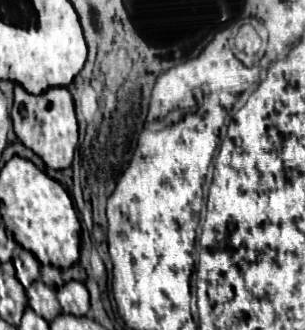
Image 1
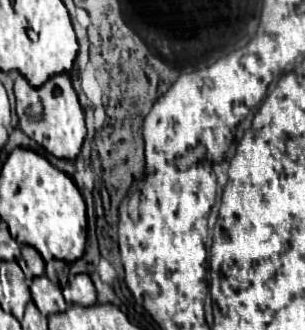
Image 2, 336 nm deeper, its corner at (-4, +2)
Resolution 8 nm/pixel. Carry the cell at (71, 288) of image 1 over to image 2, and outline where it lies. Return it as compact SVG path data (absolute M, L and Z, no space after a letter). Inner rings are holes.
M76 275L70 279L70 283L62 289L64 299L68 305L94 305L96 303L96 289L88 275Z

